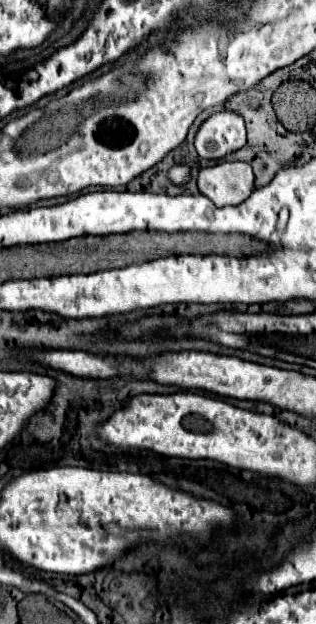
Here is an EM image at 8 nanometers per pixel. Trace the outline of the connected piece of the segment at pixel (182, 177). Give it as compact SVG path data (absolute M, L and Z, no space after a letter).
M177 165L169 171L169 179L175 183L175 185L185 185L189 181L189 167L183 167L183 165Z

